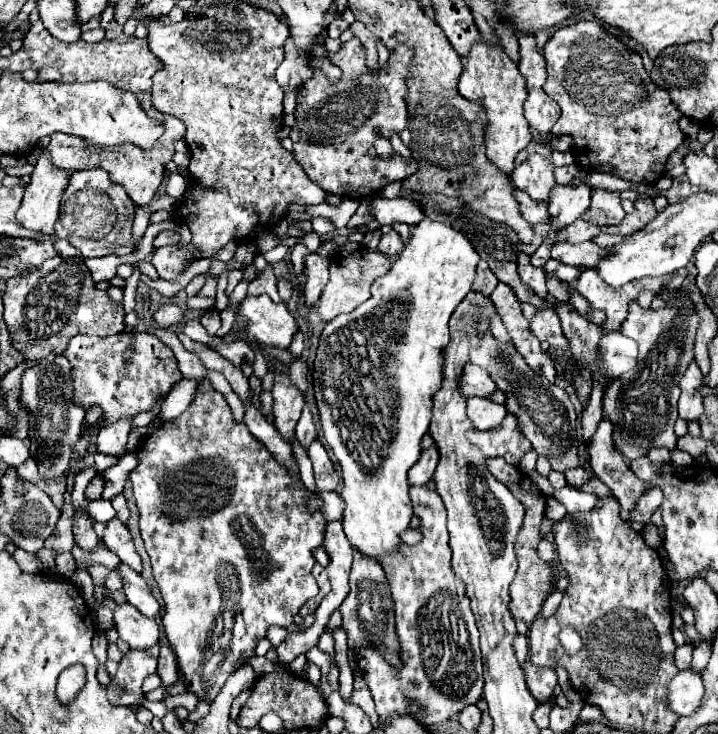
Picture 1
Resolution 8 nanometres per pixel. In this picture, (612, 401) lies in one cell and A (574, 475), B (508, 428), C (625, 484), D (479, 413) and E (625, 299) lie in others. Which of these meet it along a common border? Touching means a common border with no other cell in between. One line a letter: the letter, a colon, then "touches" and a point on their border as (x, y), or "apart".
A: apart
B: apart
C: touches (612, 439)
D: apart
E: touches (627, 314)

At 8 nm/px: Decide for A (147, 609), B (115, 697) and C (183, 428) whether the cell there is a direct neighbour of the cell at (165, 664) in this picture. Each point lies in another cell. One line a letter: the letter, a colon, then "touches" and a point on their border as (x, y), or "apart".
A: apart
B: touches (157, 658)
C: touches (174, 661)

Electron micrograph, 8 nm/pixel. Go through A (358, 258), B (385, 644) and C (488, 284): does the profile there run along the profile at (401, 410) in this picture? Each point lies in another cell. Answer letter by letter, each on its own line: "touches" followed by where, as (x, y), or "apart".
A: touches (369, 292)
B: touches (364, 552)
C: touches (474, 274)

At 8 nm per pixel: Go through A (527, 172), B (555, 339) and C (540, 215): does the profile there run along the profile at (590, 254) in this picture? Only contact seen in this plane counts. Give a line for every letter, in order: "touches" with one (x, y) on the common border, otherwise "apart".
A: apart
B: apart
C: apart

